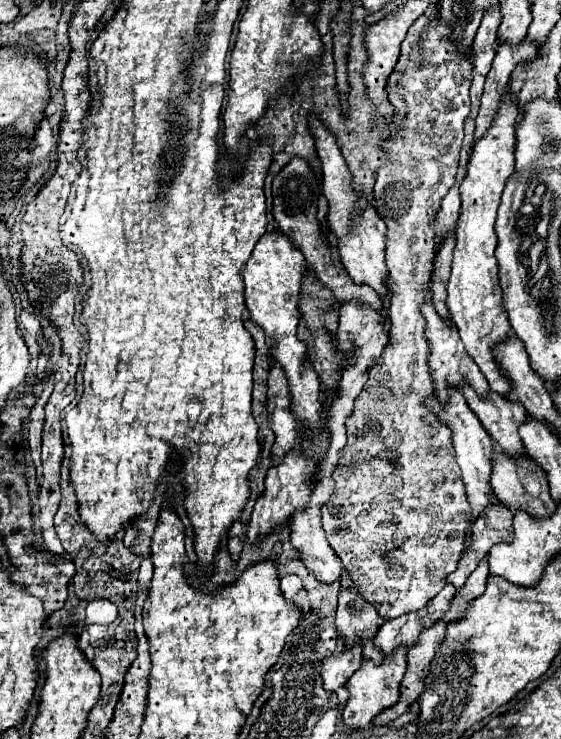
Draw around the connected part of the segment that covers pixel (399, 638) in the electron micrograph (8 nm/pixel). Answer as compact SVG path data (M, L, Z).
M446 585L424 609L402 615L392 621L386 621L378 629L378 635L374 639L376 647L384 655L392 655L392 651L396 647L400 647L402 643L406 649L414 647L420 631L424 631L424 627L432 627L432 623L436 623L444 617L444 611L448 611L448 603L450 603L452 595L456 595L456 589L452 585Z

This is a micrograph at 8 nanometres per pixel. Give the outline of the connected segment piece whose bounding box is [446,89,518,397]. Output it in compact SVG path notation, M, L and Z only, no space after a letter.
M506 89L506 93L500 97L500 107L496 119L492 121L492 127L472 147L468 173L460 185L462 209L456 229L458 243L452 257L452 275L448 281L448 297L446 297L446 307L452 315L452 323L456 325L468 355L472 355L474 363L480 367L482 375L490 383L490 389L504 397L512 389L512 383L500 371L492 351L496 349L496 345L508 341L510 323L506 311L502 309L502 299L500 299L502 291L500 291L498 267L494 259L494 249L496 249L494 221L500 205L500 195L504 191L504 183L514 171L516 119L518 119L516 101L510 97L510 91Z

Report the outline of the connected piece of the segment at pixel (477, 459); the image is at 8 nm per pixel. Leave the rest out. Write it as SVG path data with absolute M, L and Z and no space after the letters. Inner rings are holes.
M452 389L448 405L444 409L440 407L440 401L436 397L430 397L426 403L452 429L456 461L458 461L458 465L462 469L462 481L466 485L466 497L468 497L468 503L472 507L472 517L476 519L476 515L480 515L480 511L484 511L484 507L488 507L488 499L492 499L492 495L490 495L492 487L488 487L488 475L492 475L494 443L492 443L488 431L484 431L482 423L476 419L476 415L472 415L470 407L466 405L466 401L462 397L462 391Z

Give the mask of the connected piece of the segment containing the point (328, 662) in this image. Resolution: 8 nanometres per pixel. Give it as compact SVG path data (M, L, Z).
M358 647L342 649L340 653L326 657L322 663L322 669L320 669L324 689L334 693L338 687L346 685L348 677L354 675L354 671L360 667L360 663L362 663L362 651Z

